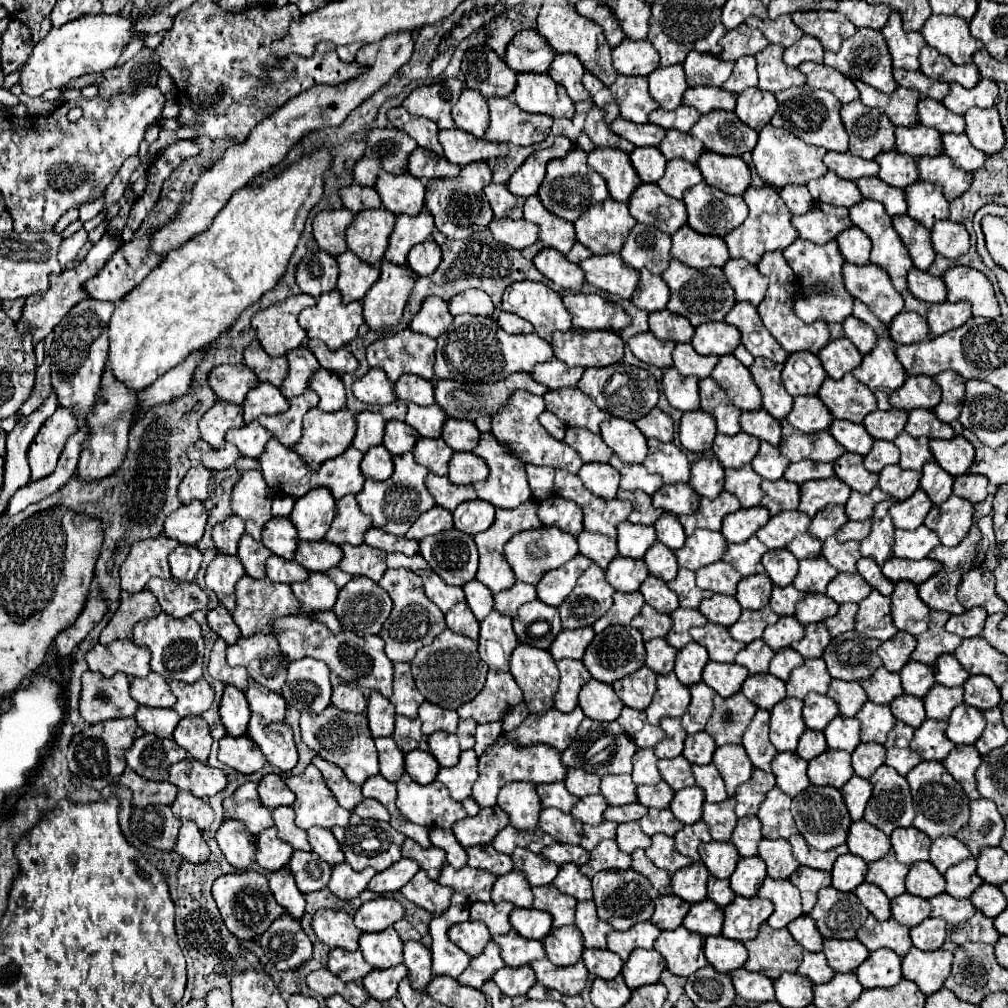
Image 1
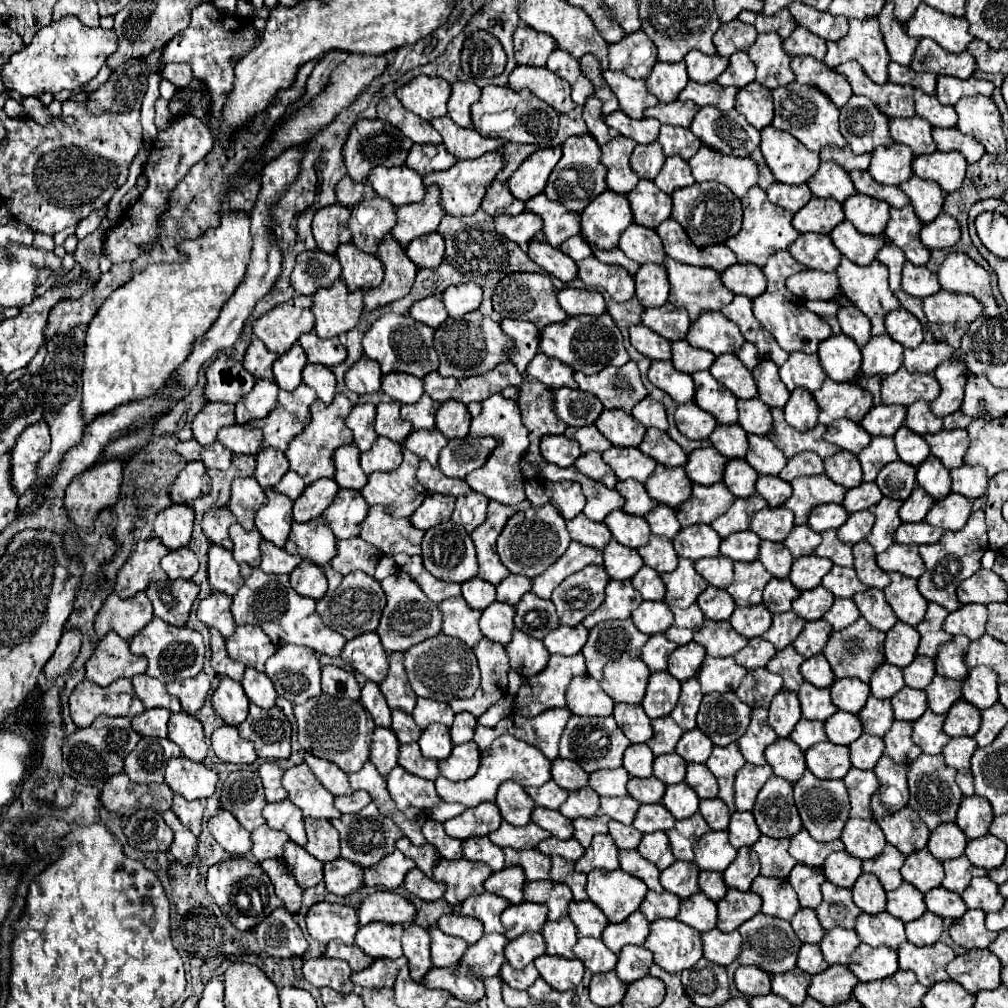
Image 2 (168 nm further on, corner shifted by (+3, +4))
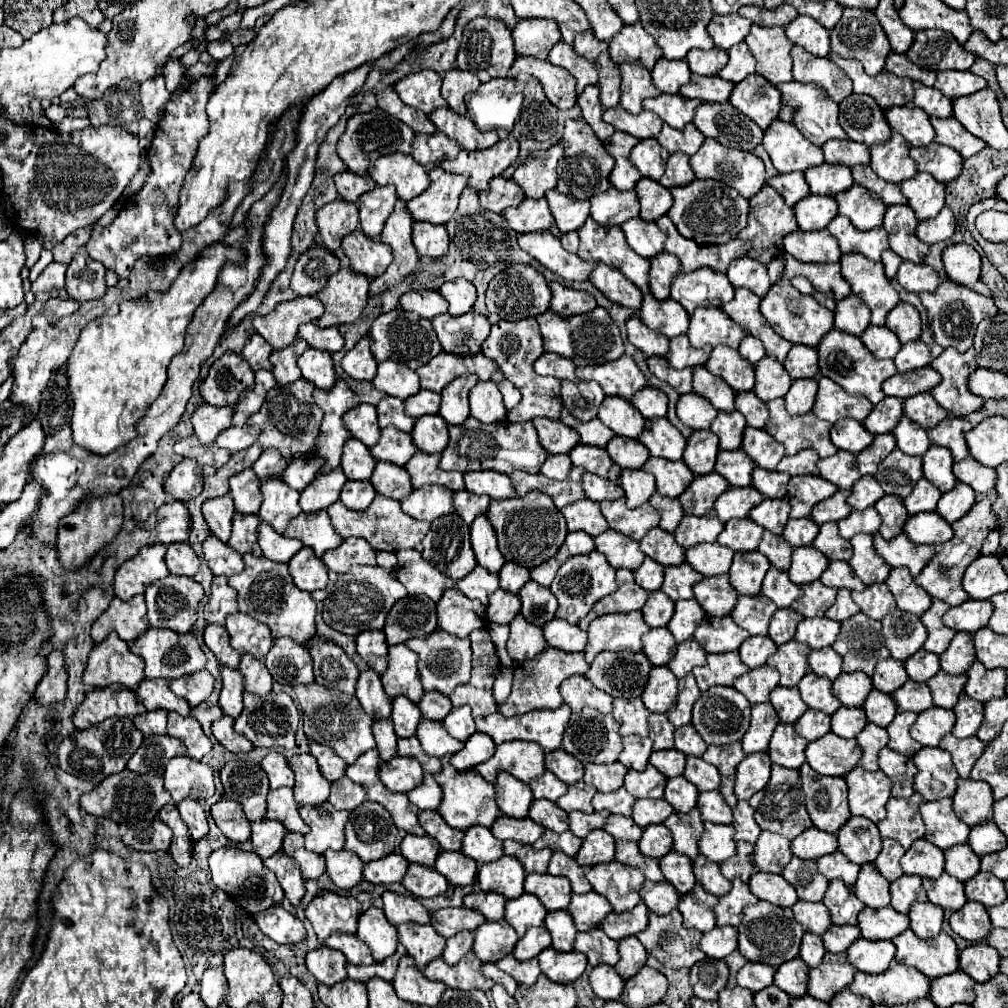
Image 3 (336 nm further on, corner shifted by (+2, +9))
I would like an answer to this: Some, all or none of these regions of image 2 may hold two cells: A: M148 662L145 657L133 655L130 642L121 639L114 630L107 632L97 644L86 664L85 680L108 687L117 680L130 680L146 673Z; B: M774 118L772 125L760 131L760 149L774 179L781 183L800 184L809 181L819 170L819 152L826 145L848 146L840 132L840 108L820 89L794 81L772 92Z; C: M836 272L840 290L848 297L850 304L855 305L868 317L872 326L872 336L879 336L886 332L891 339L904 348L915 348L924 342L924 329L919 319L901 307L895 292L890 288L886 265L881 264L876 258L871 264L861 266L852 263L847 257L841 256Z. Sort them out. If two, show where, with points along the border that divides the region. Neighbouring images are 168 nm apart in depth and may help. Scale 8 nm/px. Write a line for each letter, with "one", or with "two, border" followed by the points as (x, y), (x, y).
A: one
B: two, border (772, 123), (775, 127), (790, 132), (807, 148), (818, 153)
C: two, border (900, 307), (894, 308), (884, 317), (883, 323), (886, 331)

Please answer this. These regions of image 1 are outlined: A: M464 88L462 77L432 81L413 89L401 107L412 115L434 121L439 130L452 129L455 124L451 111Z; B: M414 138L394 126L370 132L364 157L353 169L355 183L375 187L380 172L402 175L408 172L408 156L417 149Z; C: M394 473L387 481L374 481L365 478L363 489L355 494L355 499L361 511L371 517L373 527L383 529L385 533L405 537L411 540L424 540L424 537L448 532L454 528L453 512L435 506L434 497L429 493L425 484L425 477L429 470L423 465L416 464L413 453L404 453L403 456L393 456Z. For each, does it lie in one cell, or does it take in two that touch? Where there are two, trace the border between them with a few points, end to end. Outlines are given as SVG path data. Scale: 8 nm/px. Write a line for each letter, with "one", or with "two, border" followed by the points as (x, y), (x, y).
A: one
B: one
C: two, border (434, 506), (425, 511), (407, 529), (406, 535)

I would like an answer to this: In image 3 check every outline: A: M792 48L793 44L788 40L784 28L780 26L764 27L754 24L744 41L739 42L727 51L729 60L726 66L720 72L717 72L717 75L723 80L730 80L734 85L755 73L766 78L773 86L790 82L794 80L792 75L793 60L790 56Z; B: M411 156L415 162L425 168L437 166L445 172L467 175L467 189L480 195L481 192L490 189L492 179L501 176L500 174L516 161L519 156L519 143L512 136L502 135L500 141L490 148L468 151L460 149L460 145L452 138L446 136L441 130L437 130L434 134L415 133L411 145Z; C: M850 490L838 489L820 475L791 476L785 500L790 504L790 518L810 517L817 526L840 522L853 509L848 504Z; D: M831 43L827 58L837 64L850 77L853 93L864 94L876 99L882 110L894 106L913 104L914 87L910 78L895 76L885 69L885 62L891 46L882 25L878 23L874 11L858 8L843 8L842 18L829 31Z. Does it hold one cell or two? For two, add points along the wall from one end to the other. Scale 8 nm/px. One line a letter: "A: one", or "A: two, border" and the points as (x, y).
A: two, border (743, 42), (755, 59), (756, 72)
B: two, border (461, 149), (453, 157), (441, 160), (435, 165)
C: two, border (838, 491), (818, 501), (811, 508), (809, 516)
D: two, border (830, 53), (857, 59), (863, 69), (870, 75), (876, 75), (884, 69)

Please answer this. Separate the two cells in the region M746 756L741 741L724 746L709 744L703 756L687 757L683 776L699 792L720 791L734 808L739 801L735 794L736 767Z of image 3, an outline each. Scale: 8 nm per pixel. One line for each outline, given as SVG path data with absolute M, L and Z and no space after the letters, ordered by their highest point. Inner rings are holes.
M741 741L732 744L718 746L714 744L707 745L707 752L704 753L703 760L709 762L718 768L721 776L721 785L719 788L720 794L726 799L726 803L732 808L739 800L735 794L735 777L736 767L746 758L746 753L743 752Z
M687 757L683 776L694 784L699 792L719 791L721 785L718 768L703 760L702 757Z

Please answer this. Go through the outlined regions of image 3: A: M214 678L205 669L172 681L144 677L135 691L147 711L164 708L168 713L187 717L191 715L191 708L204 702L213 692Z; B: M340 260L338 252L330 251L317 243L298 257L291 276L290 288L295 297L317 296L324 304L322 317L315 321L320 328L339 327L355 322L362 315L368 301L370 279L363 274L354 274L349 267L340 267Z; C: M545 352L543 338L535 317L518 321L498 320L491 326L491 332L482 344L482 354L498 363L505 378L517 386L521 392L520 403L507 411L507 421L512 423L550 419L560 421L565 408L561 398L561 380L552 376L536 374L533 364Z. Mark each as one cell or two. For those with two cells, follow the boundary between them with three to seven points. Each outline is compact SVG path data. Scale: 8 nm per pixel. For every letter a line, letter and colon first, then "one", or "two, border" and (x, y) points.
A: two, border (168, 681), (167, 685), (169, 688), (191, 707)
B: two, border (341, 267), (327, 280), (317, 292), (317, 295)
C: one

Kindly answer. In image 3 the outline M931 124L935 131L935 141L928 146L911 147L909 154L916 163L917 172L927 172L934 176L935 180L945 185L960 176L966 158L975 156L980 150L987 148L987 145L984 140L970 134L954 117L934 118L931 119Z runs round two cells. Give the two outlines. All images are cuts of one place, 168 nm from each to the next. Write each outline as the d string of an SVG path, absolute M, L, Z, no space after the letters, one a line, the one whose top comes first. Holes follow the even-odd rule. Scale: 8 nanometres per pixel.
M954 117L934 118L931 119L931 124L935 131L935 142L955 148L965 159L975 156L980 150L987 148L984 140L970 134Z
M935 141L928 146L911 147L909 154L916 163L917 172L927 172L944 185L960 176L965 160L955 148Z

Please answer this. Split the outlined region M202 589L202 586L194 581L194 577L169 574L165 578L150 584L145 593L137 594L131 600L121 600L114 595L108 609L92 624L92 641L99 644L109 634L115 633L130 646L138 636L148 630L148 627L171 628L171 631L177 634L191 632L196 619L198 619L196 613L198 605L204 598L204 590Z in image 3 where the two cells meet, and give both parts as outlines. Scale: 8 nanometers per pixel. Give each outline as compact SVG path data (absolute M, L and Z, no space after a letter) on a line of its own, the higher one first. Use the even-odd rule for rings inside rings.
M169 574L150 584L145 590L145 601L147 604L147 617L149 627L171 628L177 634L191 632L192 627L198 619L197 609L204 598L204 590L194 577L178 576Z
M145 593L137 594L128 601L114 595L108 609L92 624L91 638L99 644L109 634L115 633L130 646L148 627Z

